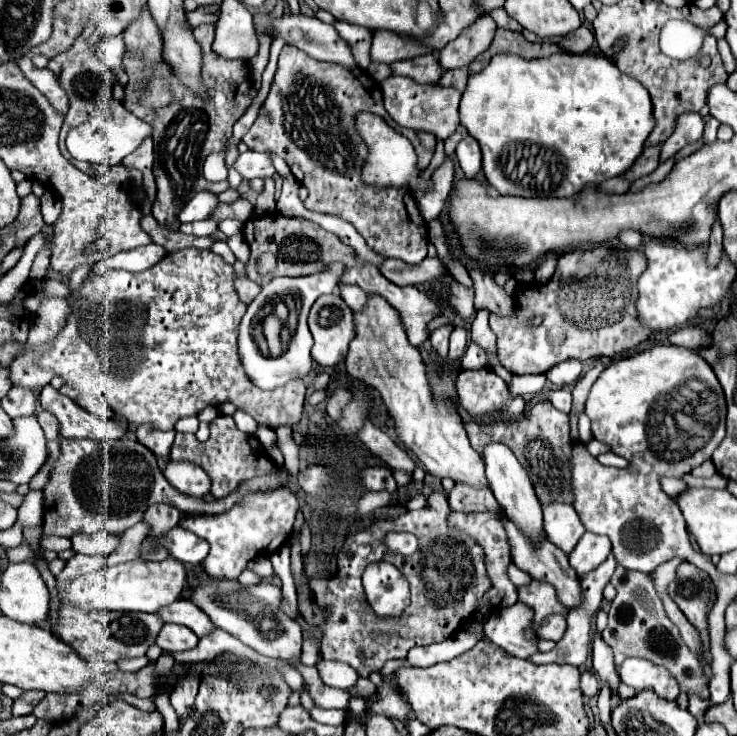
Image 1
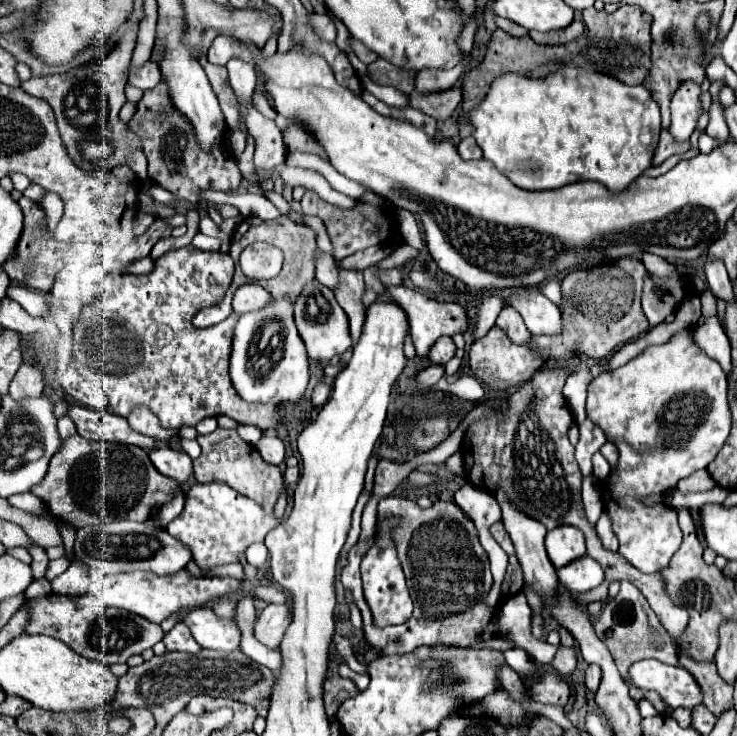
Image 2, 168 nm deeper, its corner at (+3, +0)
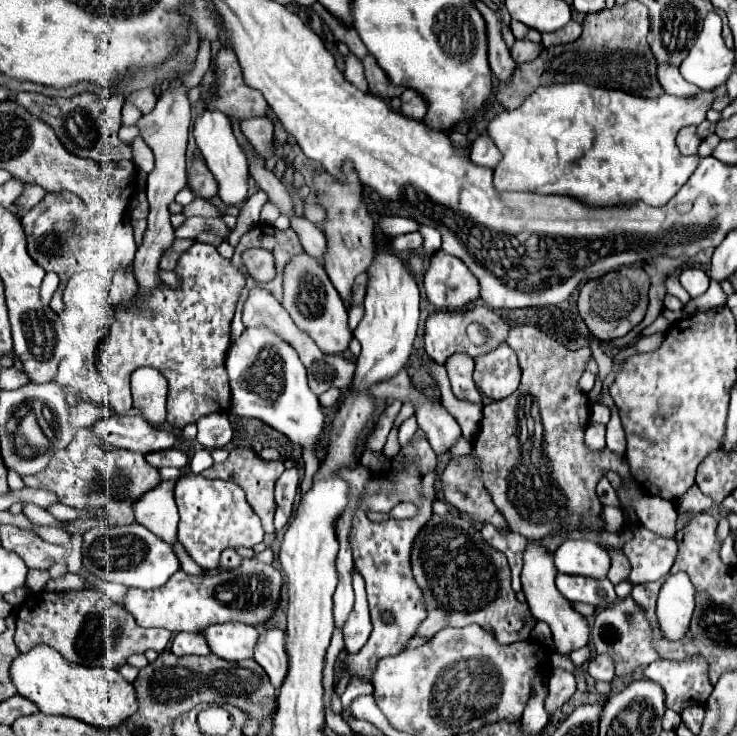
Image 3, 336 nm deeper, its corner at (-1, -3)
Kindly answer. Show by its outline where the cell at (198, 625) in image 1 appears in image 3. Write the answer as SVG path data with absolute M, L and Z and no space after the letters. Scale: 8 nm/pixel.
M241 622L215 624L205 630L205 640L211 652L229 662L241 662L253 658L257 638L259 630Z

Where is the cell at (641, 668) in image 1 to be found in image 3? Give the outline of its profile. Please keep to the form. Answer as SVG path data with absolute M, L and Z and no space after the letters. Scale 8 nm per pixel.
M691 656L685 660L655 660L645 670L645 678L659 682L667 694L667 708L681 712L693 704L705 704L711 696L709 666L705 658Z

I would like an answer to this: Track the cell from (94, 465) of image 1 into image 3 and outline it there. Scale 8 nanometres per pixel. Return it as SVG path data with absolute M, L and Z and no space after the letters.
M79 428L67 448L53 454L51 462L39 474L23 476L23 482L29 488L45 488L55 492L61 504L73 508L105 508L109 512L107 520L113 526L135 522L133 502L139 500L141 494L155 488L161 478L159 472L147 464L143 454L107 446L107 442L99 440L91 428Z

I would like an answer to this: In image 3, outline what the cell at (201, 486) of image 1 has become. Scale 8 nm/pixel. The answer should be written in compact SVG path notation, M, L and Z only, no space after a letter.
M171 448L171 450L159 450L155 454L145 454L147 462L155 468L161 468L161 466L173 466L173 468L183 468L187 464L187 454L183 450L177 450L177 448Z

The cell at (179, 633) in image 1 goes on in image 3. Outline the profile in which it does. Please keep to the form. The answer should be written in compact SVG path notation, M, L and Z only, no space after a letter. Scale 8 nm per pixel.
M177 634L171 642L171 652L177 656L187 656L187 654L197 654L197 656L207 656L211 650L203 638L203 634Z

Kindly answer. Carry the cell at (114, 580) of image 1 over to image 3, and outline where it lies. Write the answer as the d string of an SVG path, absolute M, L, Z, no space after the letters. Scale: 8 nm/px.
M243 558L243 562L237 568L219 572L215 576L193 576L183 570L177 570L165 586L157 590L139 590L139 588L129 588L127 598L123 608L133 614L139 626L143 628L165 628L169 632L195 632L201 634L207 626L213 624L223 624L223 622L243 622L251 624L255 628L261 628L267 624L267 620L275 614L279 600L281 600L281 586L283 586L283 576L277 568L271 564L263 564L257 558Z

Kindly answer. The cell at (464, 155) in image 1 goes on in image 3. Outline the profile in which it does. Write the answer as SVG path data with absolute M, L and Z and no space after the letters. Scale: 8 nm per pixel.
M479 136L473 146L471 146L471 160L477 166L487 166L487 168L495 168L499 164L499 148L495 148L495 142L491 142L489 136Z

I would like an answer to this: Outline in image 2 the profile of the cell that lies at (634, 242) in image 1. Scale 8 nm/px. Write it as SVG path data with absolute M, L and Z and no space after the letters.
M643 253L643 257L641 257L641 259L643 259L643 265L647 267L647 271L649 271L649 273L653 273L653 275L659 275L659 277L661 277L661 275L665 277L667 273L671 275L671 273L673 273L673 269L675 269L675 267L673 267L673 263L665 261L665 259L657 257L657 255L651 255L651 253Z

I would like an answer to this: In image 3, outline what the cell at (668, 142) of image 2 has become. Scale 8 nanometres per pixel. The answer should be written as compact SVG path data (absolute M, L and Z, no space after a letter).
M687 126L687 128L679 130L679 134L677 134L677 146L679 146L679 150L681 150L683 156L697 154L699 144L701 144L701 138L697 136L697 128L695 126Z

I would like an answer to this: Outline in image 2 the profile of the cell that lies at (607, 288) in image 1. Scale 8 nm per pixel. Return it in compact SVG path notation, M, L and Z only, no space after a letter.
M635 257L615 259L611 263L595 265L587 271L569 271L561 281L561 335L535 335L531 347L519 347L493 327L481 341L471 345L471 369L493 389L507 389L525 383L539 367L567 367L575 355L605 359L611 351L627 341L649 331L649 323L641 311L641 287L647 269Z

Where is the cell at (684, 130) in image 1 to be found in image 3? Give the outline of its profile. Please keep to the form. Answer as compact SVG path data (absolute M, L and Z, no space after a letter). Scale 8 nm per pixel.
M659 64L657 66L657 78L659 78L659 82L661 82L661 86L665 88L667 94L695 96L695 94L701 92L697 86L691 86L689 82L685 82L685 78L679 74L679 68L675 68L675 66Z

